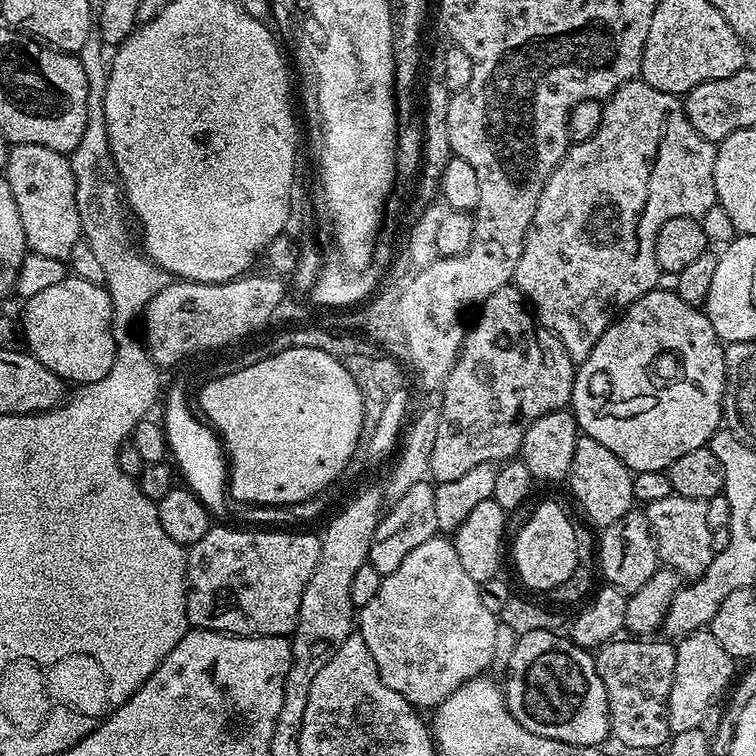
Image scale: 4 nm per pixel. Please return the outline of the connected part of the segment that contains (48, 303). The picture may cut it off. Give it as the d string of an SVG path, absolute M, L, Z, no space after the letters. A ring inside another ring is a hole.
M69 274L62 282L27 297L24 308L24 340L27 351L46 370L73 385L93 384L110 374L117 337L114 335L112 300L103 283Z

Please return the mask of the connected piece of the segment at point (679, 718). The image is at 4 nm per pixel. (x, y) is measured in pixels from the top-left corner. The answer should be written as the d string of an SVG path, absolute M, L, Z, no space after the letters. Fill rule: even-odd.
M711 630L691 632L676 644L674 682L670 686L668 703L668 721L673 734L705 727L704 719L707 718L708 711L719 702L720 695L722 700L733 683L732 667L732 656L722 650L722 645L718 643L718 638L714 638Z

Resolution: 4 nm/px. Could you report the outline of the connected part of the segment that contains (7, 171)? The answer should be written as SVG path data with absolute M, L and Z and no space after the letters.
M14 144L8 149L8 162L2 172L8 177L14 202L18 202L18 218L22 218L28 252L71 261L74 246L82 239L71 159L63 152L50 150L50 146Z

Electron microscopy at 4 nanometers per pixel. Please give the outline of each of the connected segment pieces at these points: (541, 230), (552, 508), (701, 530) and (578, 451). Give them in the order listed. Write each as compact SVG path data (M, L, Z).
M642 78L627 80L617 92L603 101L602 122L598 130L594 130L594 134L580 144L572 144L569 147L568 152L561 158L559 166L548 175L548 181L540 190L534 216L528 226L528 232L524 235L524 249L518 258L514 284L530 305L539 327L543 331L554 333L560 339L560 344L568 352L573 365L579 366L584 363L590 350L598 342L598 338L602 338L602 334L612 325L615 317L621 315L628 305L655 289L655 282L661 271L654 254L656 236L646 236L642 240L642 248L636 250L640 218L612 216L610 212L614 212L614 208L620 206L622 200L620 190L616 190L616 182L620 188L618 152L624 152L630 124L634 122L634 128L642 128L640 124L646 126L646 122L660 124L664 112L674 112L674 170L670 170L670 184L668 184L668 174L664 174L664 184L662 184L662 174L658 176L658 186L656 186L658 196L654 194L654 198L664 200L664 204L658 206L658 216L654 216L654 226L660 228L662 222L670 218L704 216L706 210L717 207L716 191L712 185L717 145L711 140L702 138L702 134L698 134L698 130L690 126L684 113L684 101L677 93L658 90Z
M548 500L540 504L532 512L532 517L520 528L516 541L511 541L510 556L516 563L516 572L520 580L528 588L540 594L546 594L554 586L566 582L574 570L581 567L580 544L576 541L576 528L564 508L554 501Z
M675 494L661 498L659 502L650 502L643 509L643 514L648 519L648 525L652 531L652 537L656 542L656 555L659 563L666 568L672 568L681 578L695 578L710 566L710 529L706 522L706 503L694 498L682 498Z
M581 435L574 446L574 456L570 471L572 492L580 503L580 508L597 526L618 522L628 512L633 511L632 499L633 473L602 442Z

